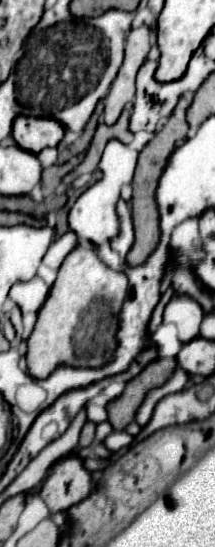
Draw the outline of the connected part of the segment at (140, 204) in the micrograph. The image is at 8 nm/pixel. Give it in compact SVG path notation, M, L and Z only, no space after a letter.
M185 92L185 96L181 96L181 100L177 102L177 108L173 110L173 116L169 116L167 124L159 132L155 132L153 140L139 152L139 160L137 160L137 168L135 168L135 176L133 176L133 198L131 198L135 242L133 242L133 248L127 254L129 266L139 266L141 262L145 262L145 258L155 250L155 246L159 242L159 210L157 210L157 204L155 204L155 190L157 190L159 176L161 176L169 156L187 138L189 126L187 126L187 120L185 120L185 112L187 112L191 100L193 100L193 92Z

